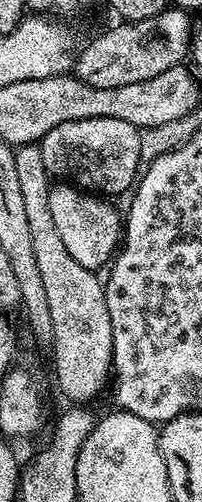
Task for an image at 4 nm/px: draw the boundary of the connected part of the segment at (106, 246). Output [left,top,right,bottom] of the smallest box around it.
[48,184,123,270]

